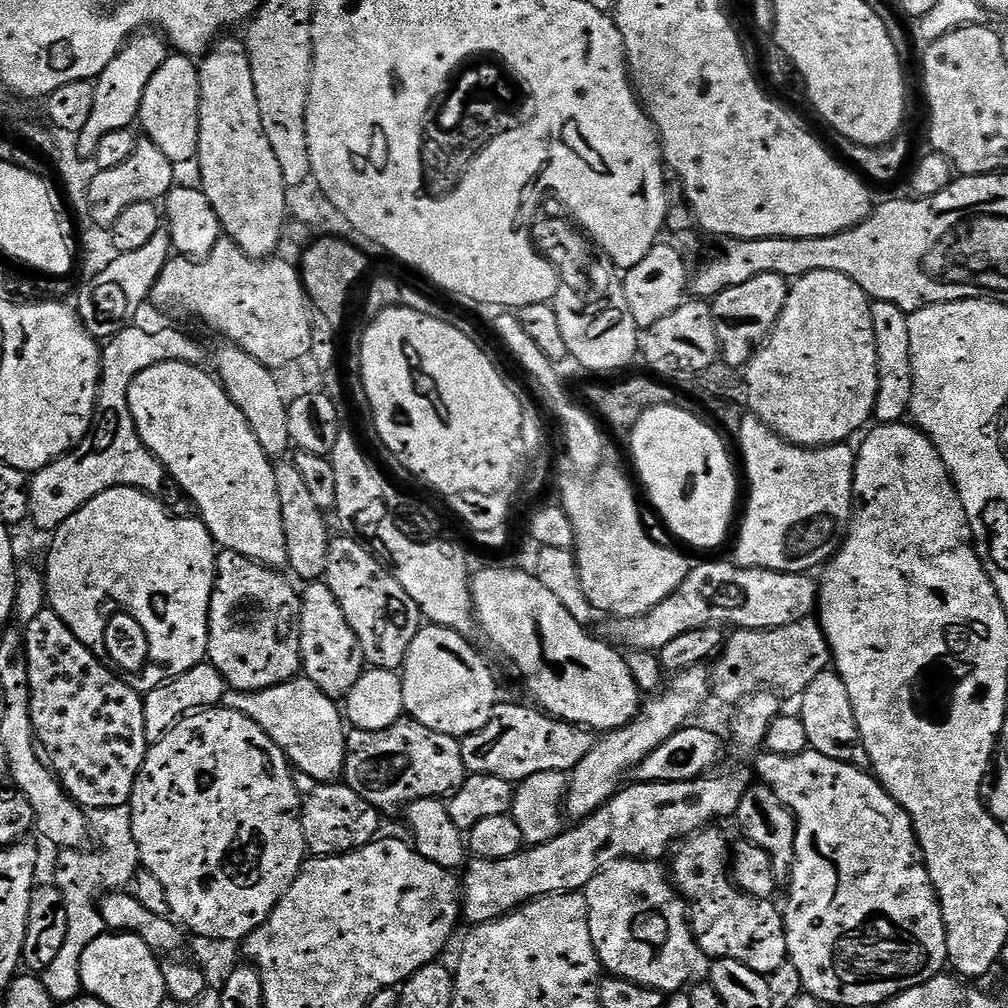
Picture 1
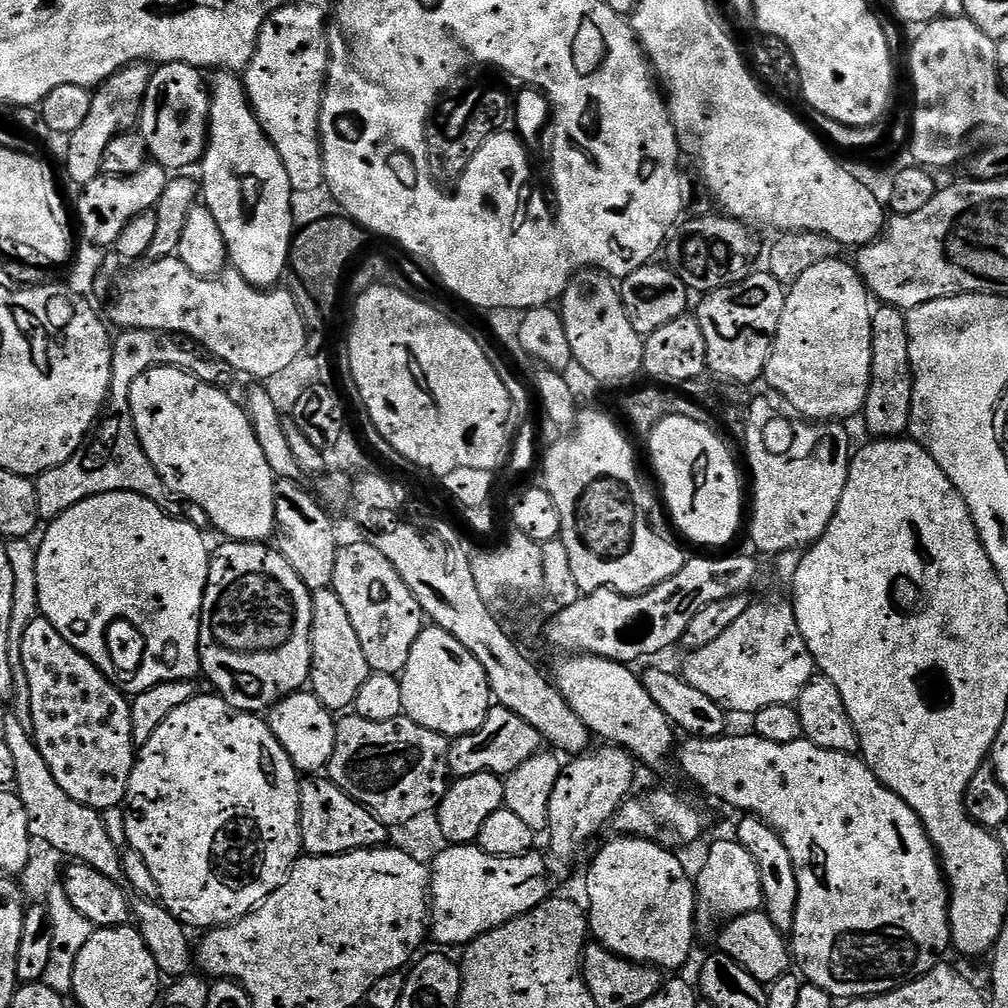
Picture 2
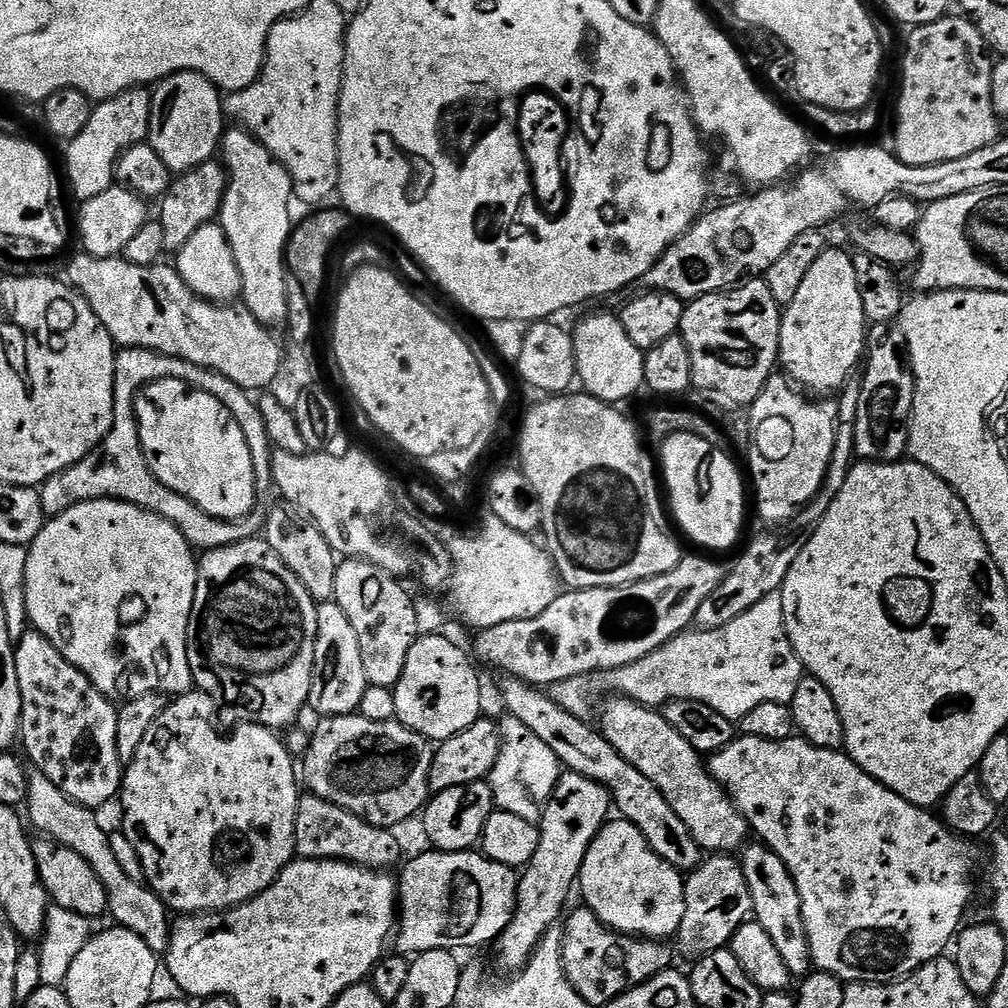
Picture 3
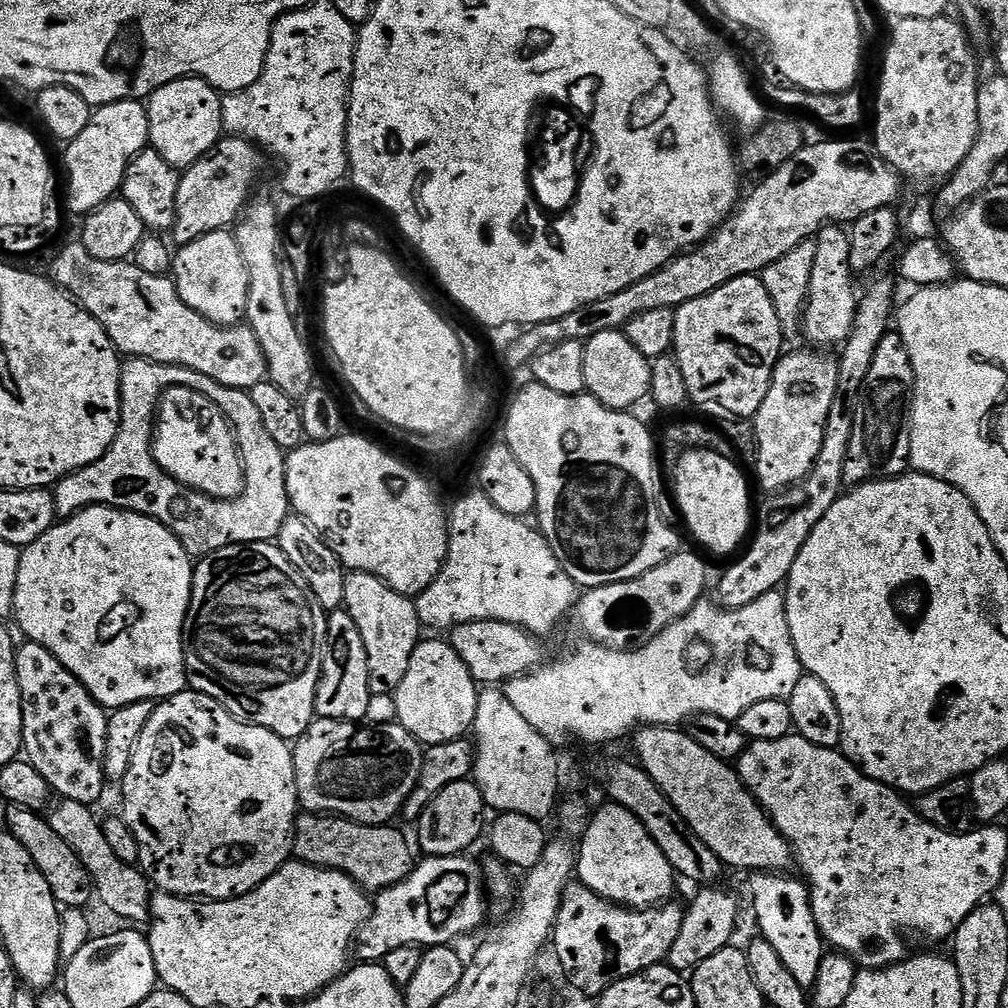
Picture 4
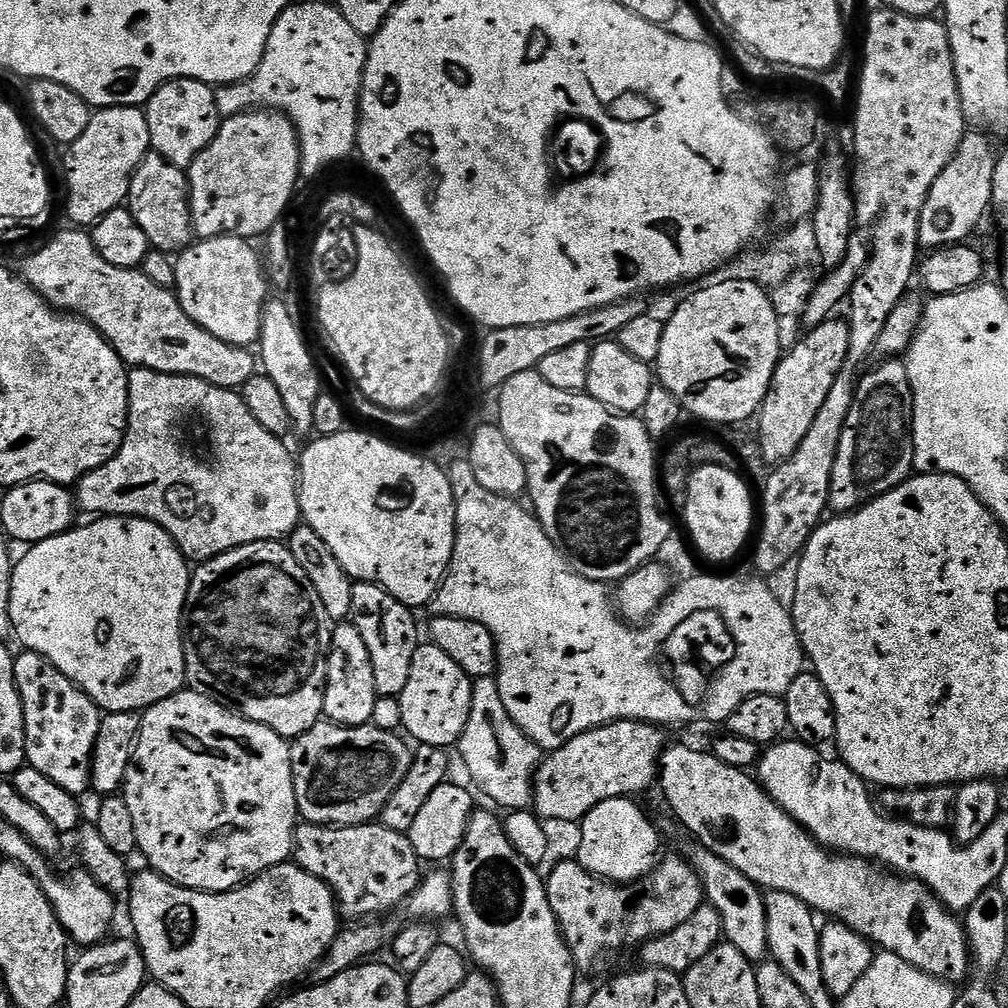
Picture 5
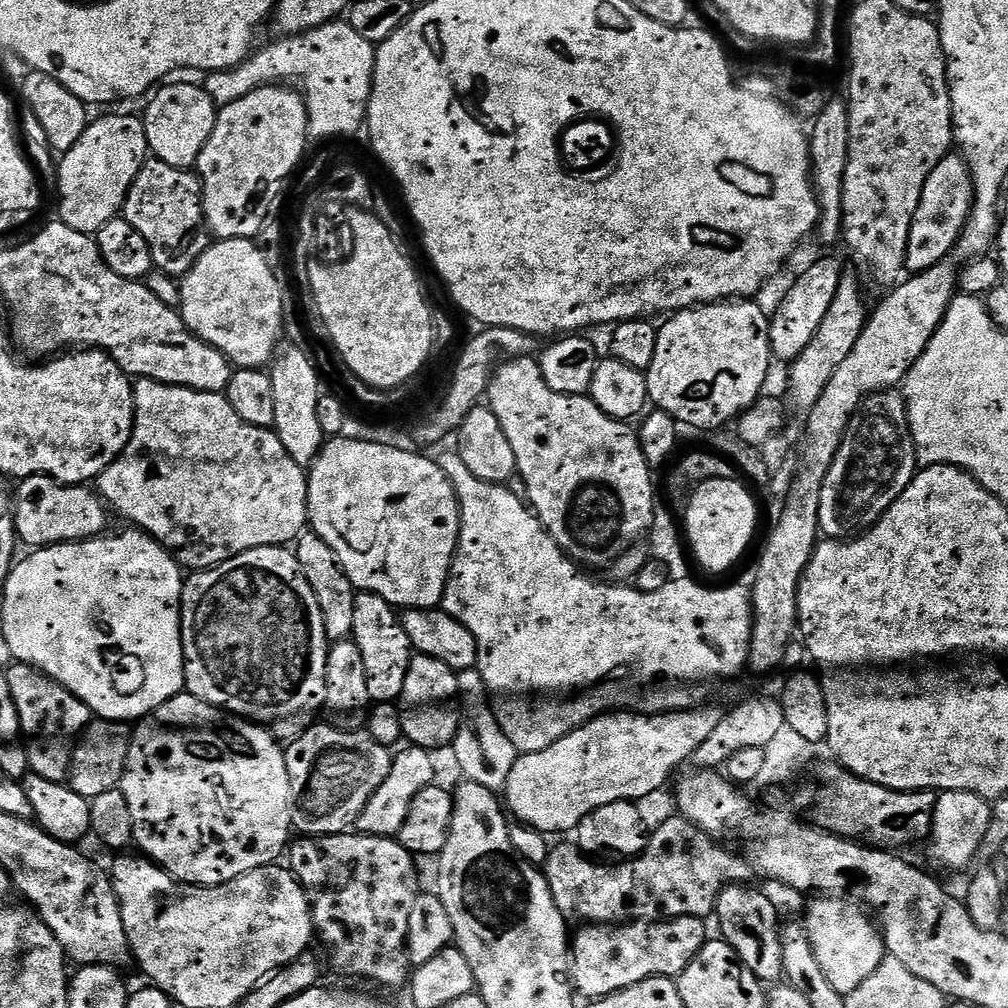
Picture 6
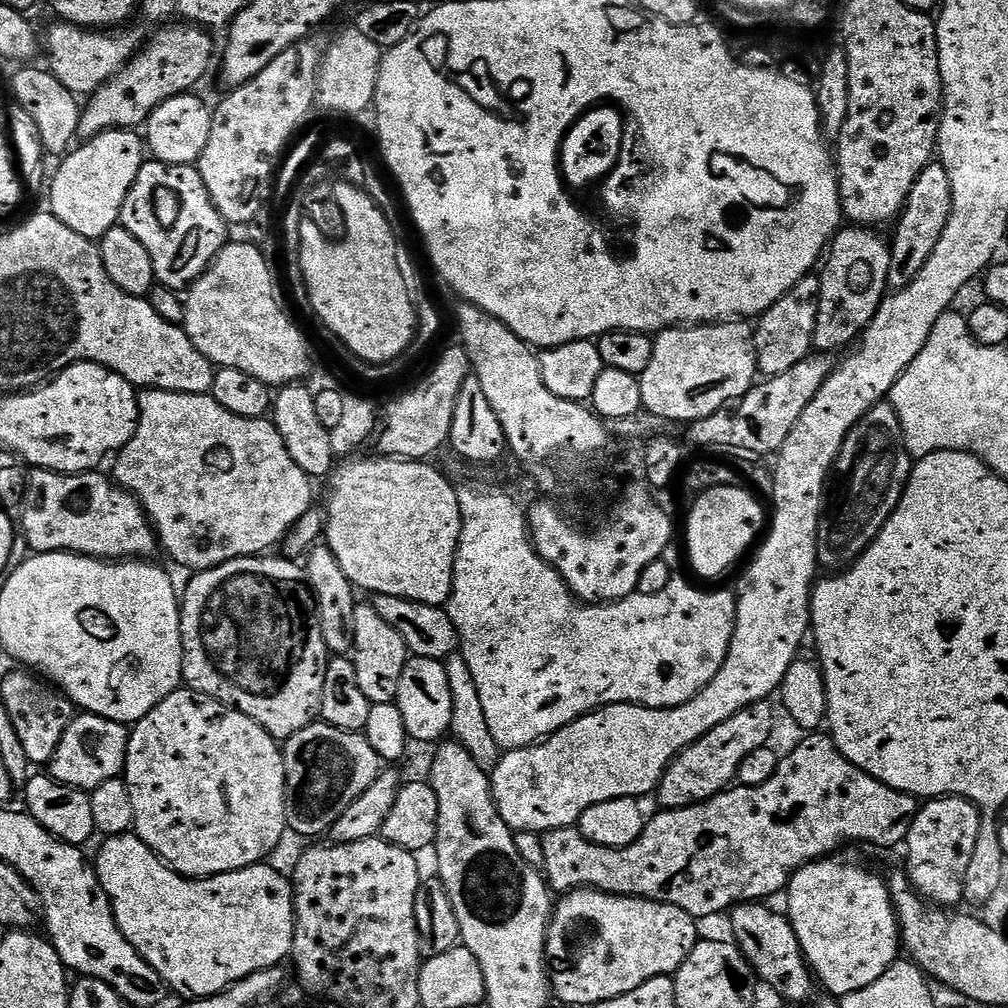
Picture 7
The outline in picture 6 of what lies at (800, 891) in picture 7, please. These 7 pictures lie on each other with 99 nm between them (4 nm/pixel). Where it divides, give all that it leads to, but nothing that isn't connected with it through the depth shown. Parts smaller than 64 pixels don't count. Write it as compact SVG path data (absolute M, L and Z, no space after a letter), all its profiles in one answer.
M823 894L815 899L808 908L808 917L802 920L810 946L814 946L814 958L818 958L818 966L822 966L822 974L826 974L834 990L845 994L858 990L885 958L883 935L873 917L859 903L843 896Z

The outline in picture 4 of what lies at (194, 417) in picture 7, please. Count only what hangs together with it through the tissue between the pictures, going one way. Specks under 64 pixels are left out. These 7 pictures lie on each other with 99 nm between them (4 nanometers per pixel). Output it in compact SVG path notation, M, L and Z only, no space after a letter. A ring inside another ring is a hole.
M128 358L120 366L120 432L98 462L71 472L55 485L56 515L67 518L93 506L137 512L162 522L193 558L209 556L231 544L272 542L290 514L285 459L285 449L270 438L254 406L251 391L222 386L222 382L214 382L214 378L198 374L198 370ZM170 388L189 388L210 398L228 419L244 464L244 489L240 496L233 500L215 500L204 492L180 484L158 466L152 453L152 437L160 397Z

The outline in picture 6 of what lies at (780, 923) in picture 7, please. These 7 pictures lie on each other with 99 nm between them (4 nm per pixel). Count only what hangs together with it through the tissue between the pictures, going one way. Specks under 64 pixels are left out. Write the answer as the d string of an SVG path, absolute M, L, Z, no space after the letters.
M731 883L722 890L716 903L714 920L720 923L719 935L729 946L754 970L754 974L762 982L776 982L784 976L782 960L782 919L776 913L776 904L764 892L751 888L751 883Z

